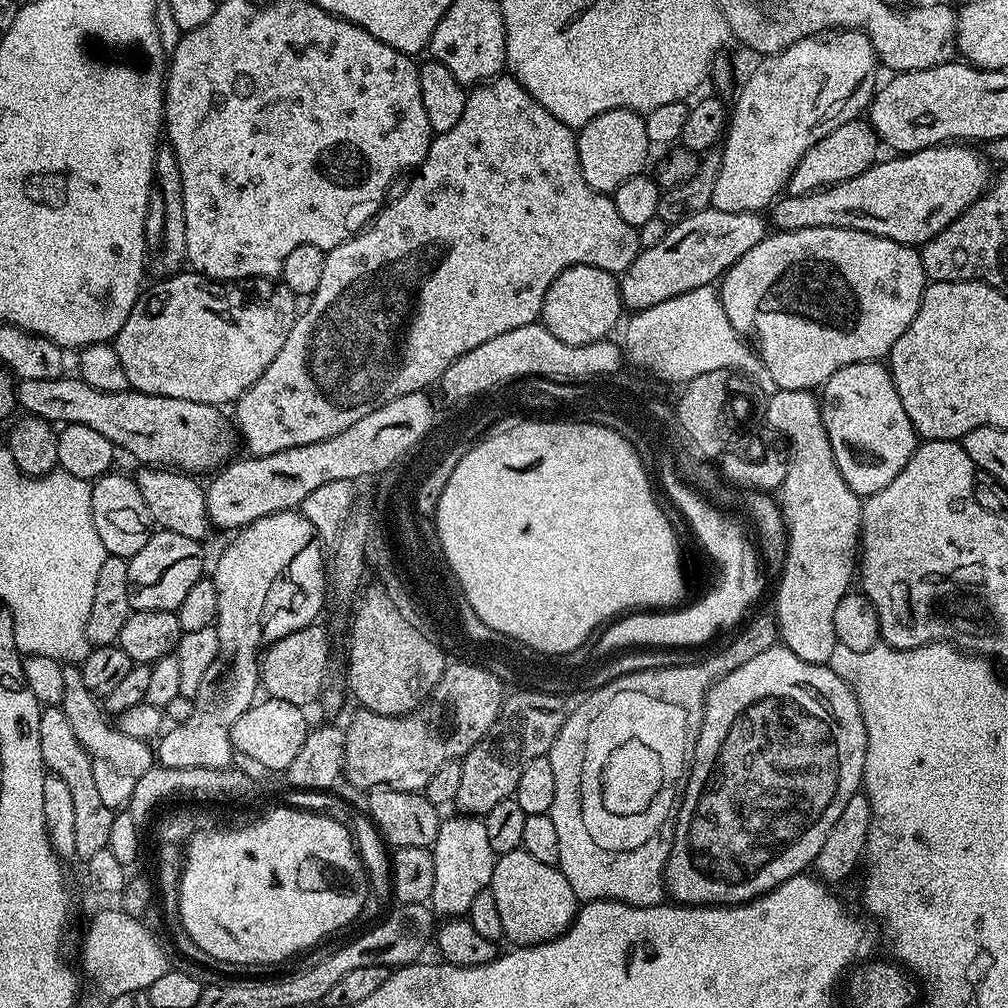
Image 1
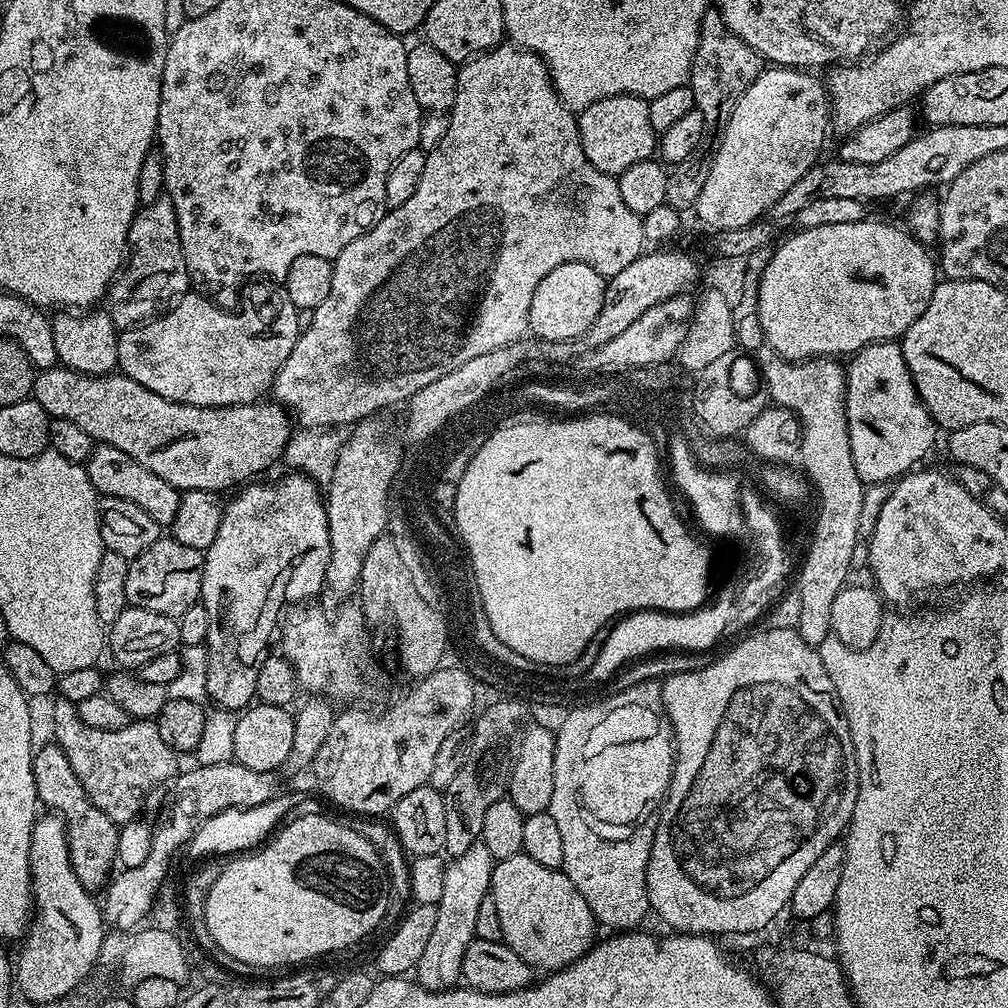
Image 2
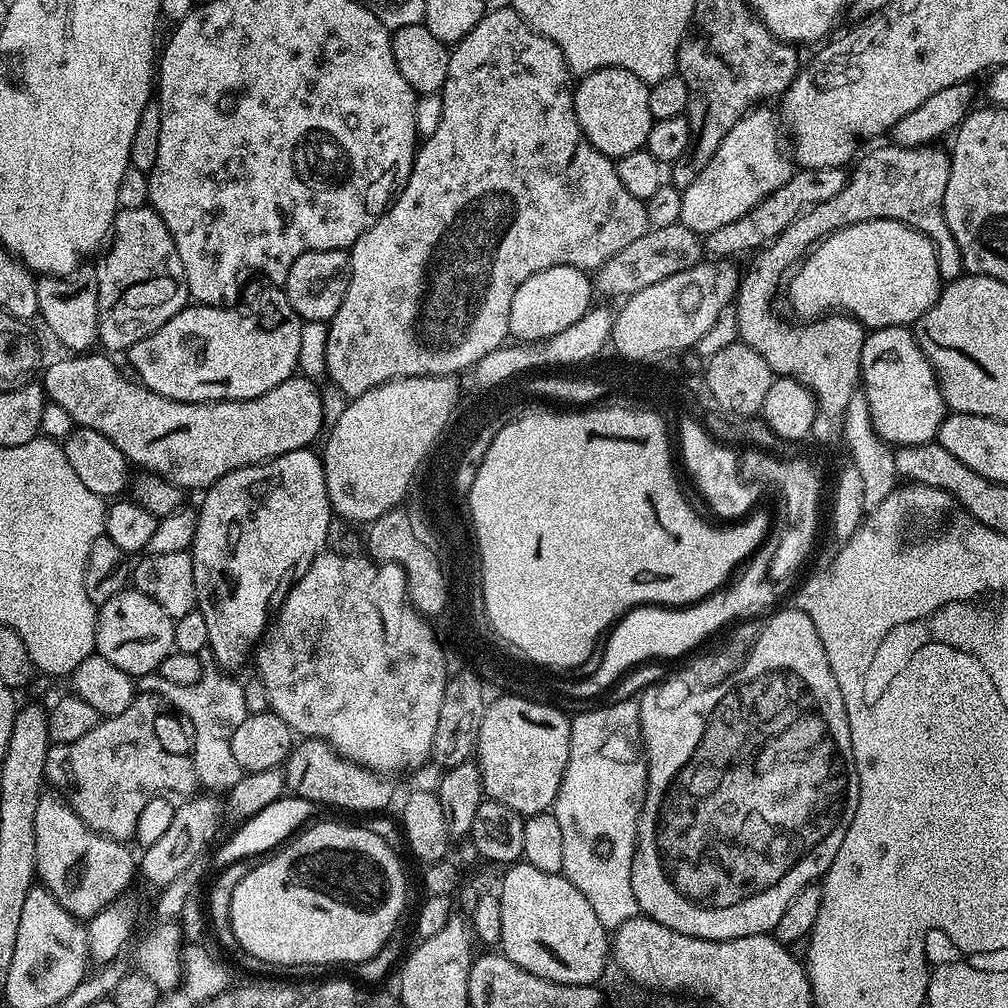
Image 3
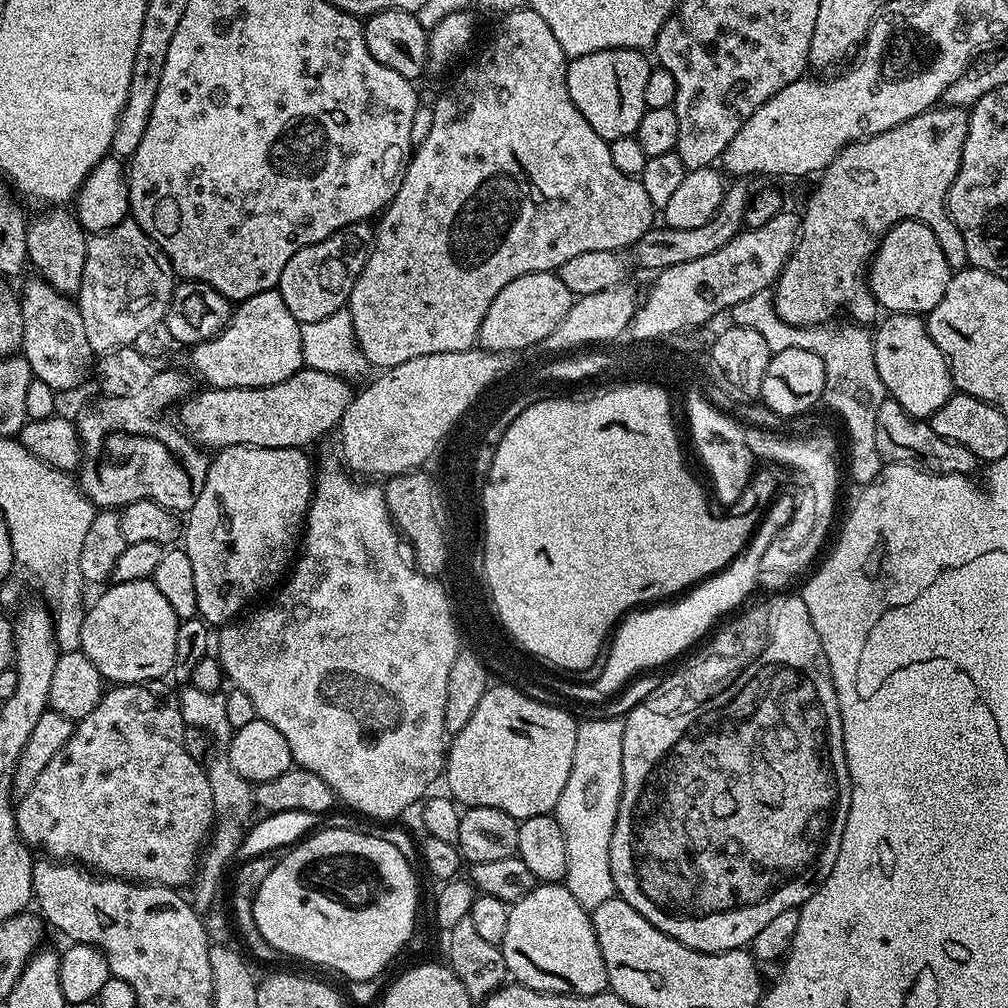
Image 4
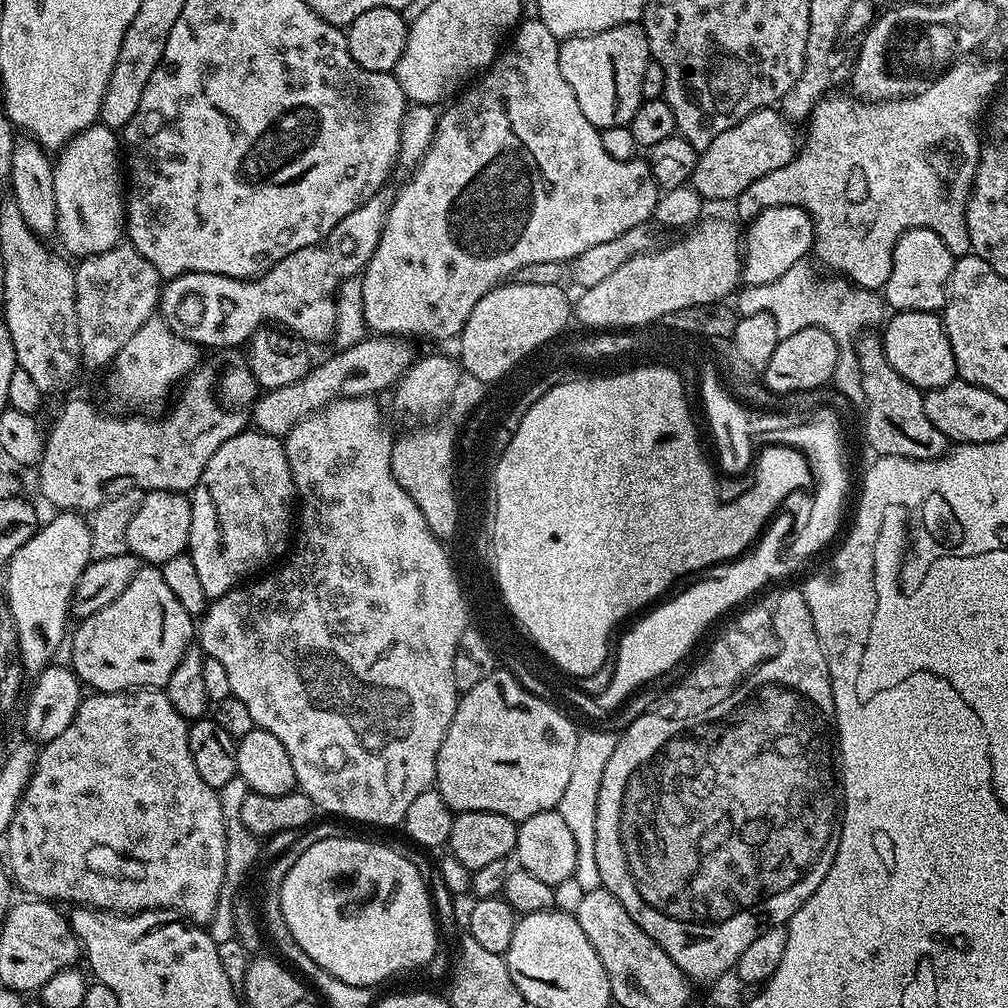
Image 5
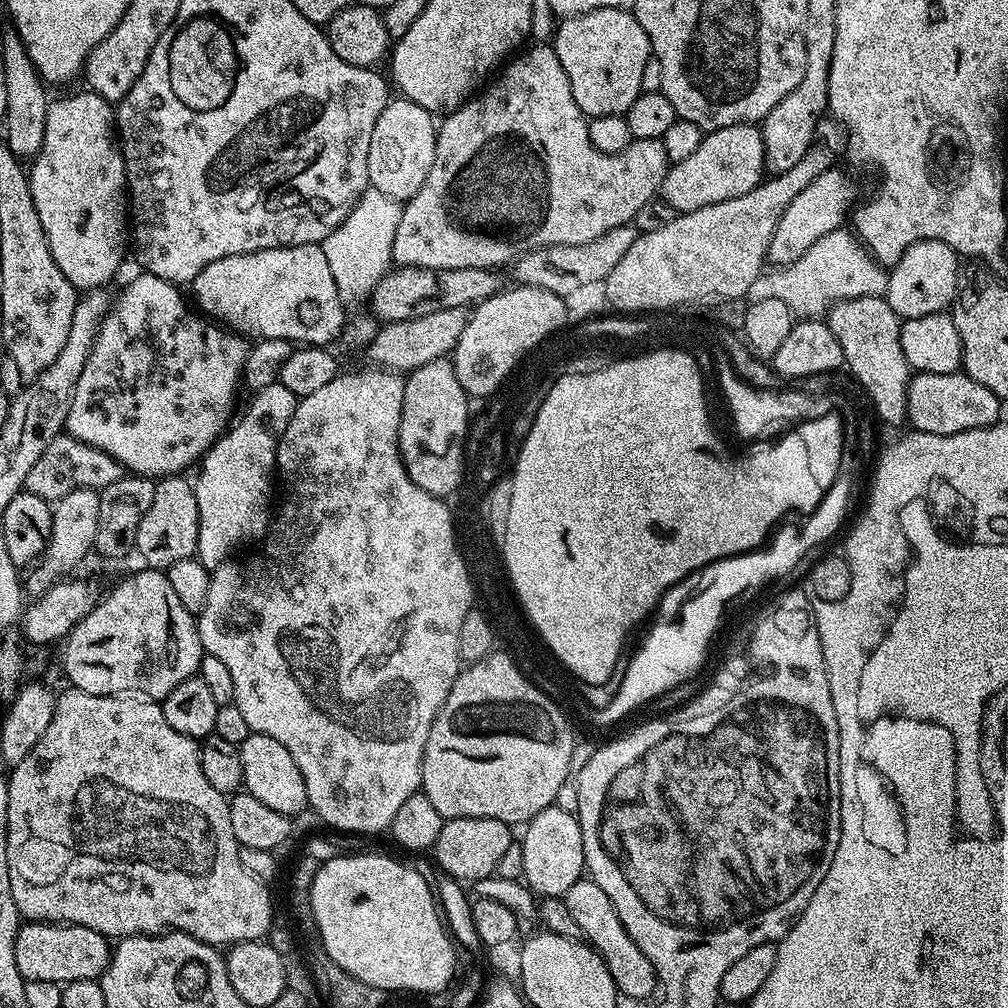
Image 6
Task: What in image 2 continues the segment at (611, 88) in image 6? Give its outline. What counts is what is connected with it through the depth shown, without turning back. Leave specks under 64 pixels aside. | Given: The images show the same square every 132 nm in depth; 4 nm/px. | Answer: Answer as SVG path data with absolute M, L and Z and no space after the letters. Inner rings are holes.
M618 94L586 106L578 114L580 141L586 158L606 174L619 178L634 162L653 159L658 148L658 133L650 126L648 101L641 96Z

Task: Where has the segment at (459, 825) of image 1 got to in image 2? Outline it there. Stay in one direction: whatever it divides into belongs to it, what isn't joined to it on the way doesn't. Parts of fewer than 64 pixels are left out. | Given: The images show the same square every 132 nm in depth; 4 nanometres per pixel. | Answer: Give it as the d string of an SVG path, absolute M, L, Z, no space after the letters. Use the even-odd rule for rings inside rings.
M475 846L445 867L442 898L435 904L438 918L434 921L434 930L426 941L426 950L422 950L422 958L418 958L414 969L417 984L425 985L432 992L443 992L461 983L462 958L470 942L476 939L478 909L490 896L493 863L490 850Z

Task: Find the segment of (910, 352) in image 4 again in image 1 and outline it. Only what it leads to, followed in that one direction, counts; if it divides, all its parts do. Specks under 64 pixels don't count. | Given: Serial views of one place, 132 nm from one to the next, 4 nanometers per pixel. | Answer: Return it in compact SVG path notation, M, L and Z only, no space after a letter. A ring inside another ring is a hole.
M867 360L842 366L842 370L830 374L818 399L824 429L834 450L834 462L842 478L846 478L846 486L850 486L850 490L861 498L872 496L878 490L890 486L890 482L898 478L902 466L906 466L906 462L910 462L910 458L915 454L918 437L912 423L906 418L906 410L902 410L902 398L898 398L898 390L894 386L894 378L887 363Z

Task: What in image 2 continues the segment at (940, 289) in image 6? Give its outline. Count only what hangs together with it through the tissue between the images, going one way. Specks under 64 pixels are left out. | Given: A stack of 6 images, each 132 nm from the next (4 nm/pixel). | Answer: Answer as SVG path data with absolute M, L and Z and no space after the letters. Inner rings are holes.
M865 218L858 222L842 222L841 224L827 224L813 228L800 228L781 246L777 252L773 251L768 258L766 270L760 275L760 289L756 295L756 305L760 315L760 325L764 336L783 360L799 362L810 360L814 356L830 356L833 358L848 358L860 351L867 344L878 344L881 340L899 341L905 330L914 326L918 318L922 318L922 310L930 306L930 298L934 294L938 283L938 268L928 257L929 249L921 244L911 232L903 227L895 228L892 224L883 224L880 220Z

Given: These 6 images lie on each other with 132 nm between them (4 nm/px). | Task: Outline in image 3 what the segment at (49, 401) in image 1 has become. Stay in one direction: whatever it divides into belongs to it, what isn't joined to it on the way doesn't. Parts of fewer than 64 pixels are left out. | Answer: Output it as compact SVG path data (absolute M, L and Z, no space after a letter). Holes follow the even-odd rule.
M68 354L65 360L54 361L45 370L42 379L45 397L51 403L63 406L70 414L73 425L98 430L98 434L110 438L110 442L114 442L114 446L118 446L118 450L122 450L124 457L135 467L137 464L145 468L145 473L155 474L178 488L207 490L214 482L218 482L218 478L230 474L230 470L263 464L276 456L313 445L316 435L318 438L325 427L320 388L303 374L293 374L289 380L274 386L274 390L258 394L258 398L195 404L172 400L169 396L150 391L135 379L127 380L112 365L111 355L92 355L96 354Z

